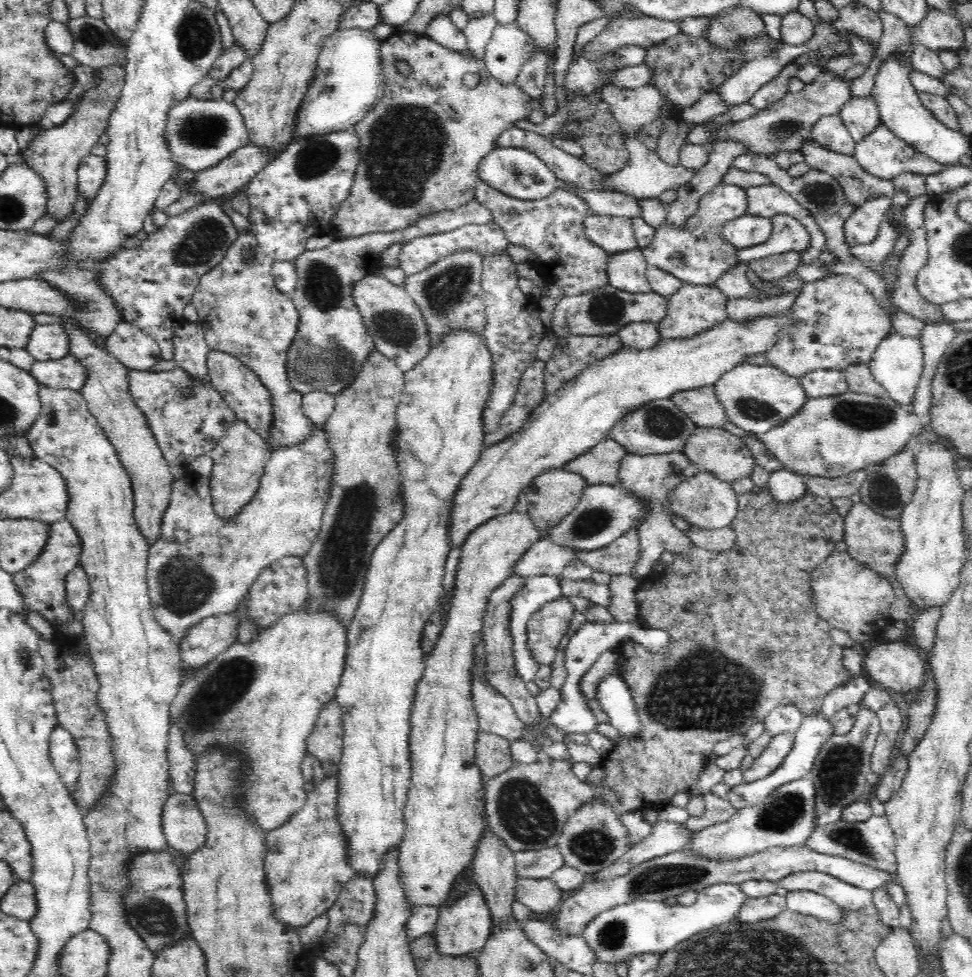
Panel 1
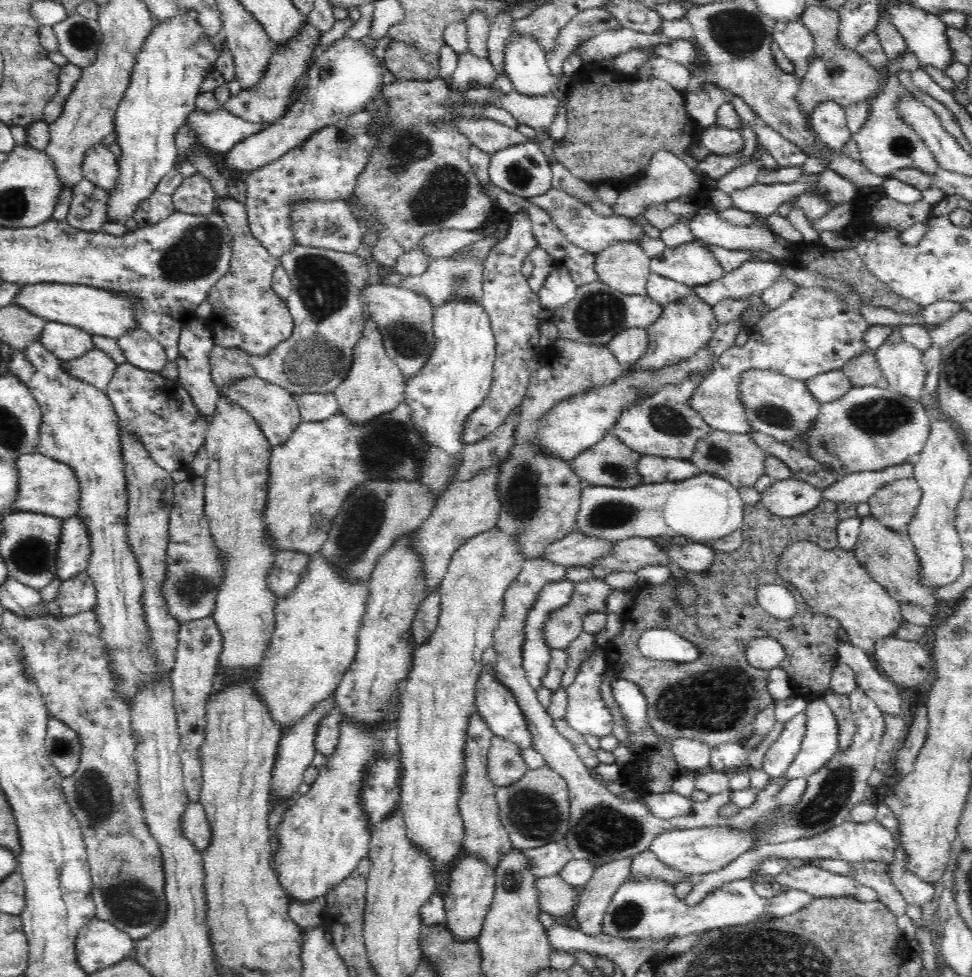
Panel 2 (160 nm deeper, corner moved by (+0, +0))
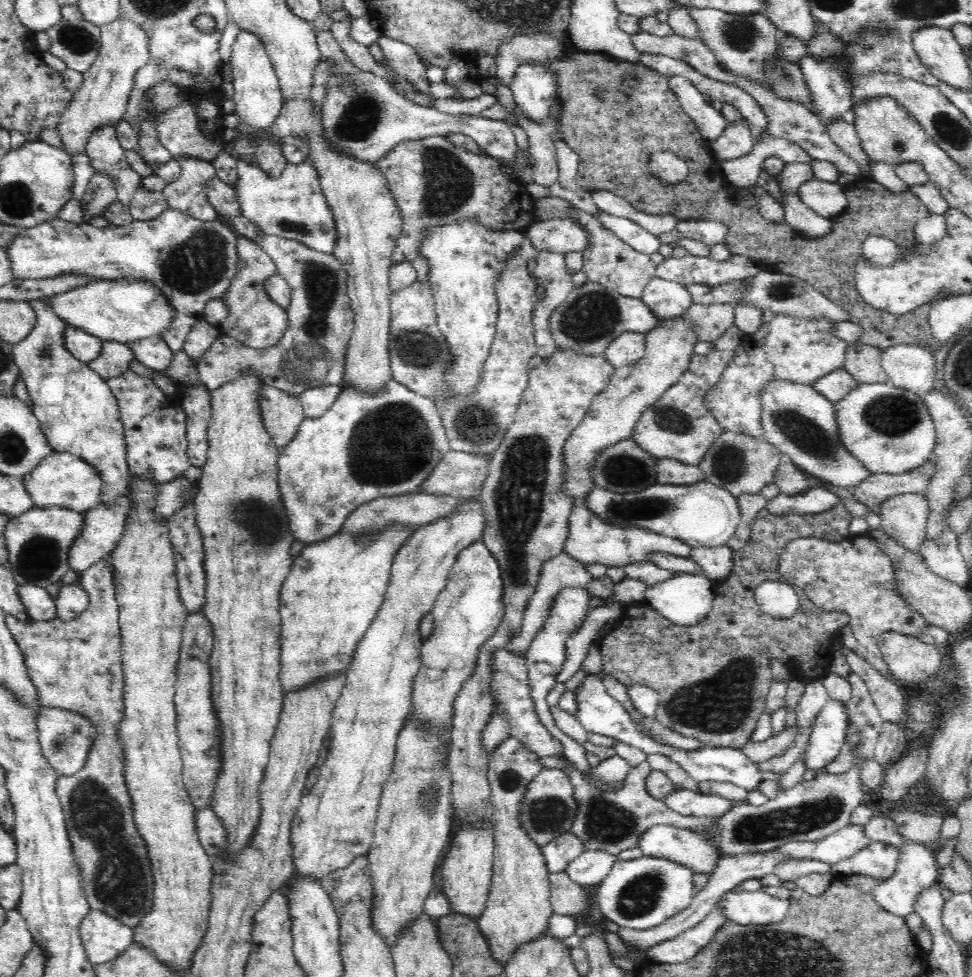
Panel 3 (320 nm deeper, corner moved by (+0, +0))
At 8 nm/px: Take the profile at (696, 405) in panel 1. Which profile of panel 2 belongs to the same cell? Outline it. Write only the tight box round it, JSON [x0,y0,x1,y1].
[689,288,871,434]

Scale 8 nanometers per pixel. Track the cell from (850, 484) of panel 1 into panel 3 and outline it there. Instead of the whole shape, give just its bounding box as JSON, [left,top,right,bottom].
[850,459,933,513]

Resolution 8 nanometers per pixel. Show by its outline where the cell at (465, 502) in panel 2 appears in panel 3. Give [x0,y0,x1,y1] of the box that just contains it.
[289,496,488,883]

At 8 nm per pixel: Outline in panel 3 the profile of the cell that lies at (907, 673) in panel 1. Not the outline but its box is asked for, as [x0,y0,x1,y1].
[877,632,941,683]

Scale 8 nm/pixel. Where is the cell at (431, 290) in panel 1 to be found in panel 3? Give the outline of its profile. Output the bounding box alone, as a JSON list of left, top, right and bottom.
[236,159,338,254]

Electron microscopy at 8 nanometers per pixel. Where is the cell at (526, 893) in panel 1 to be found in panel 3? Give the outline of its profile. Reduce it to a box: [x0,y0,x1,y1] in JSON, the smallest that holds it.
[549,872,589,916]

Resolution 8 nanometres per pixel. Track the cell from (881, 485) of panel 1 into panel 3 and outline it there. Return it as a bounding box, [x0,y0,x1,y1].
[878,491,929,551]

